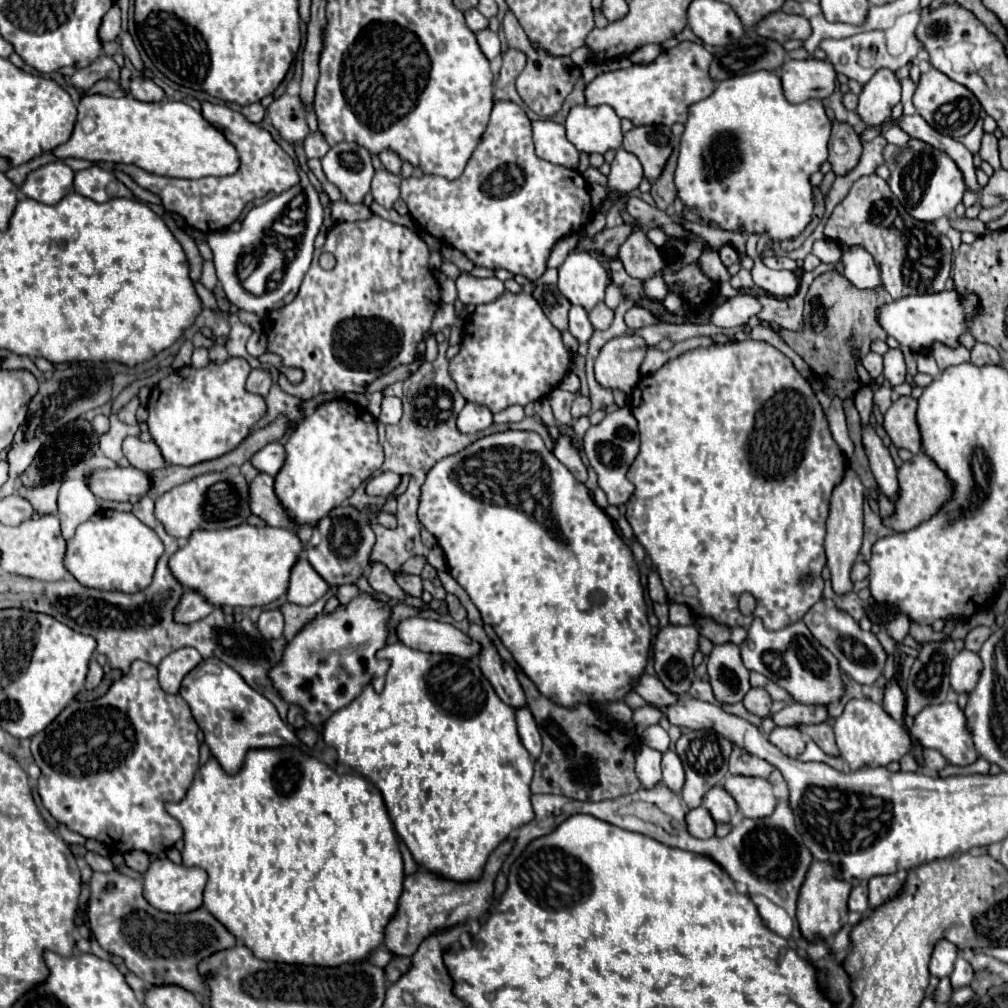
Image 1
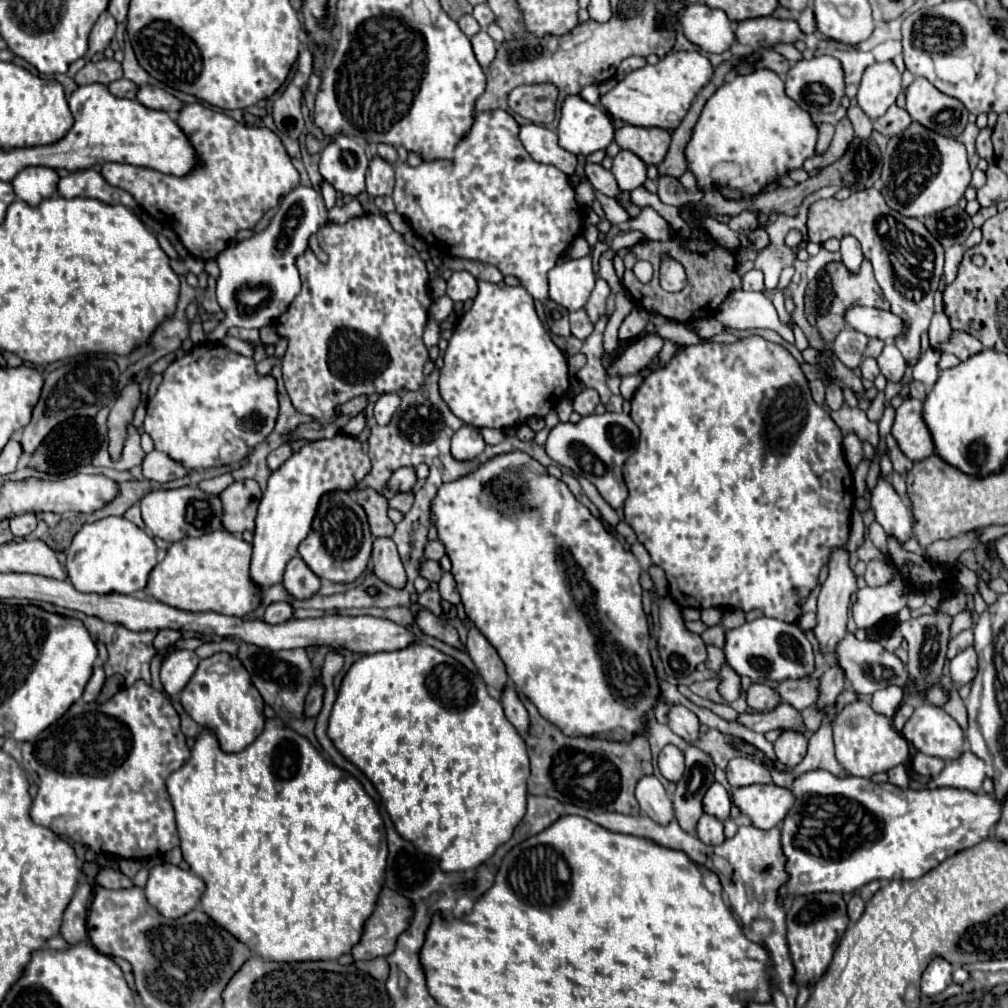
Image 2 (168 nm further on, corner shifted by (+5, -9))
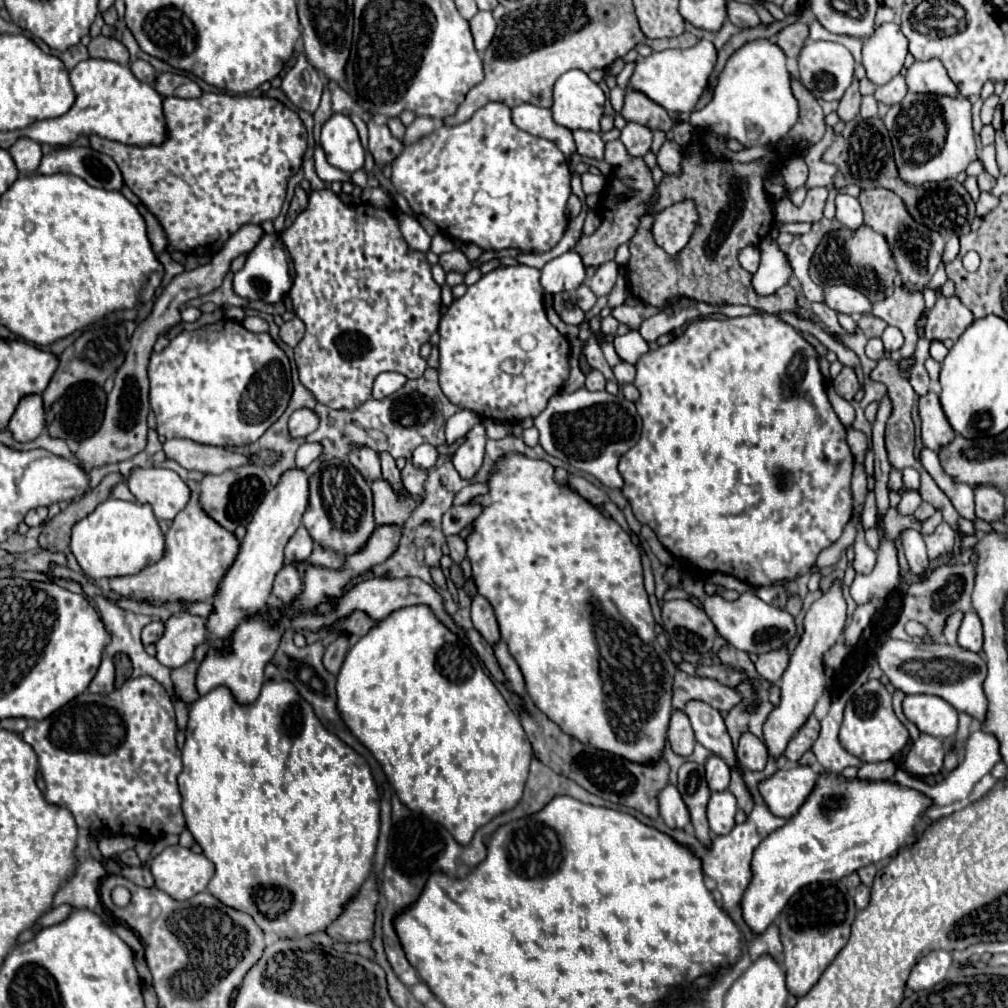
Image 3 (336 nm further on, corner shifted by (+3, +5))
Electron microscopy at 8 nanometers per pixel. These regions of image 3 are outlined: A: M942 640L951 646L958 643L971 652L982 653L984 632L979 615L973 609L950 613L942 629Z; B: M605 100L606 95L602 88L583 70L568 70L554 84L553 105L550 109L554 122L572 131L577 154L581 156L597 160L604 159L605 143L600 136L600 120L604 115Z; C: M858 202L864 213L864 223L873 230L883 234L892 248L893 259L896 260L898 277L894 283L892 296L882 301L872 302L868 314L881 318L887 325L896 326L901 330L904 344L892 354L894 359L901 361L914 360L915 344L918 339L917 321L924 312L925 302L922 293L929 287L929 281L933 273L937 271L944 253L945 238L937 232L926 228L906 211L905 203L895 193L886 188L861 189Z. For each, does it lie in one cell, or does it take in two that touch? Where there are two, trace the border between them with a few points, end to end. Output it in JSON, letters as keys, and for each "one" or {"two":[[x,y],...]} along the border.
{"A":{"two":[[964,612],[957,631],[956,640],[958,642]]},"B":{"two":[[572,131],[577,128],[584,128],[599,133]]},"C":{"two":[[897,280],[909,284],[921,293]]}}

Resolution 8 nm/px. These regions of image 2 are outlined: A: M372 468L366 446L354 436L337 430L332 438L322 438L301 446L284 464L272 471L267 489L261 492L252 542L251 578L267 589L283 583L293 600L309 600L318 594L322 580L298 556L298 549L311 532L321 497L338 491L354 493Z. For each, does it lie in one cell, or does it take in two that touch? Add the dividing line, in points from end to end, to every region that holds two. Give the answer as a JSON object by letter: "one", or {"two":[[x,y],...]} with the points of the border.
{"A":{"two":[[297,555],[284,567],[282,581]]}}

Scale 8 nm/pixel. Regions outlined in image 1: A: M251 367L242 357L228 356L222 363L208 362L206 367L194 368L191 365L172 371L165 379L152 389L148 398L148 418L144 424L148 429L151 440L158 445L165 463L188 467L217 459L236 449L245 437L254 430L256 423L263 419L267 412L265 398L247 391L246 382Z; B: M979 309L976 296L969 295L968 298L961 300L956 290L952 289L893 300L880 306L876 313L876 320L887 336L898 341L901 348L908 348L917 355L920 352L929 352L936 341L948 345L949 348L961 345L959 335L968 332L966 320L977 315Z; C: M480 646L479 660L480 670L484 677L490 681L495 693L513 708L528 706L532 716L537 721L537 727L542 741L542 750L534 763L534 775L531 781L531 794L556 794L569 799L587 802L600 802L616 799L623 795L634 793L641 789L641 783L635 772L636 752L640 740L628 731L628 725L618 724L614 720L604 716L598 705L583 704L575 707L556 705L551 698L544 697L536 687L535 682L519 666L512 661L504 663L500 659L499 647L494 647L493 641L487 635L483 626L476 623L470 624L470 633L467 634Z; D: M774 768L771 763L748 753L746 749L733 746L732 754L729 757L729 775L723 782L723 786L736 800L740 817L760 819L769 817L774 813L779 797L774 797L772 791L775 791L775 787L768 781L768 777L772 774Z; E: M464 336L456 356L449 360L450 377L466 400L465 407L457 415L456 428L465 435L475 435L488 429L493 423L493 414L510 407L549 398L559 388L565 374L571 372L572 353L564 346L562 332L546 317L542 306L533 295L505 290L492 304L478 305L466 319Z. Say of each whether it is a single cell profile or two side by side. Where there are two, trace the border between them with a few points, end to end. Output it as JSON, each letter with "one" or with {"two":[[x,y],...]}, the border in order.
{"A":"one","B":"one","C":{"two":[[515,665],[514,670],[523,691],[526,705]]},"D":{"two":[[729,775],[741,774],[767,778]]},"E":{"two":[[467,402],[482,404],[493,413]]}}

